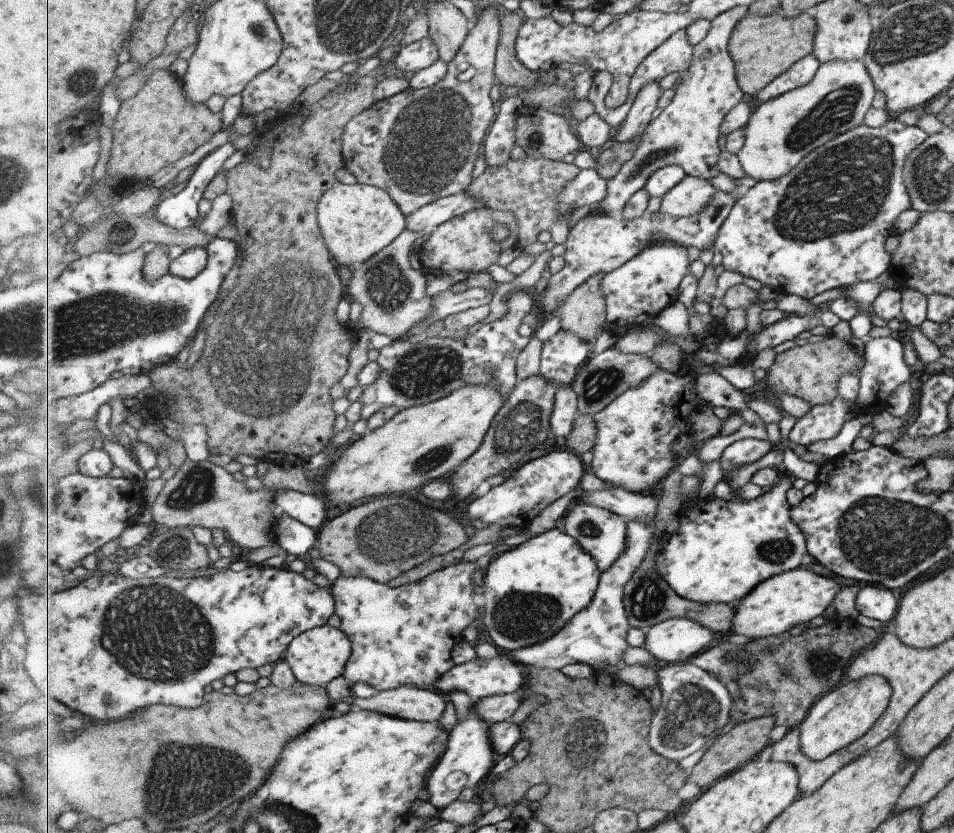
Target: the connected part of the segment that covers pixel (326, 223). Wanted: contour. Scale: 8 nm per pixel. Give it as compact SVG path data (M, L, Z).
M337 183L320 200L318 222L334 259L338 264L353 269L373 259L383 248L388 248L407 229L408 218L383 188Z

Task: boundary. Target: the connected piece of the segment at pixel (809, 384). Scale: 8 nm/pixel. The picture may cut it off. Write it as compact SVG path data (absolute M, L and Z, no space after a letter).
M831 333L823 336L819 342L794 346L793 348L776 355L774 363L769 368L768 379L764 382L764 393L761 395L771 402L777 402L783 394L793 394L809 405L825 404L838 395L837 388L841 376L847 372L859 373L863 366L863 356L857 354L849 342L839 340Z

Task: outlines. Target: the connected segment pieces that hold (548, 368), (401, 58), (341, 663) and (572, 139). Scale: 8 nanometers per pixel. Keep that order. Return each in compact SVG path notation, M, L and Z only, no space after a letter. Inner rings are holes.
M559 329L544 342L539 376L557 384L559 388L569 387L591 356L590 345Z
M429 37L401 48L394 58L394 66L406 73L417 73L440 60L437 44Z
M329 624L313 628L297 636L284 655L284 661L291 666L298 681L313 687L325 687L331 680L341 677L352 656L352 641L343 629Z
M540 112L521 114L517 122L515 142L530 158L545 158L553 161L563 160L567 154L579 151L579 134L573 134L569 120L561 114Z

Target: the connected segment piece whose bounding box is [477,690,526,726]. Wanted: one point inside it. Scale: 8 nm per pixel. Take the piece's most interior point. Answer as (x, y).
(498, 708)

